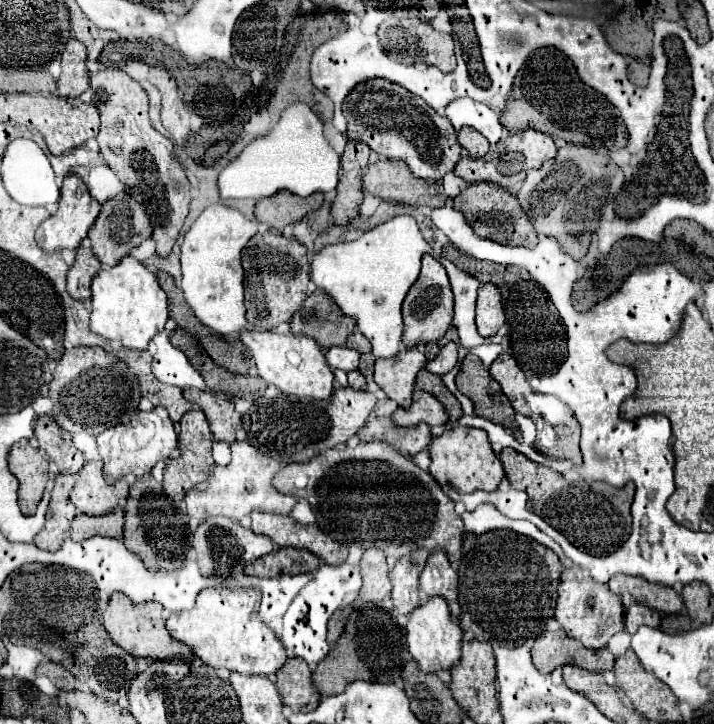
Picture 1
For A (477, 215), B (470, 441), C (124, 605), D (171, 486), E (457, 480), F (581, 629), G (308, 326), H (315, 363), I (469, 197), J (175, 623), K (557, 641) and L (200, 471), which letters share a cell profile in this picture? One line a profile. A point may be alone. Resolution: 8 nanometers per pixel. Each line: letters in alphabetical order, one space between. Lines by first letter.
A I
B E
C
D L
F
G
H
J
K

